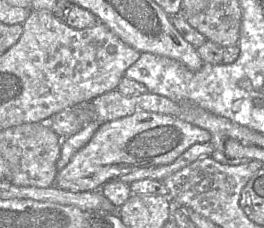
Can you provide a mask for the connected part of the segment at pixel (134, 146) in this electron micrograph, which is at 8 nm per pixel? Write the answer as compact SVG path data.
M141 111L99 126L90 141L56 174L55 184L71 192L100 189L106 182L138 168L165 165L176 160L195 143L209 142L211 134L180 117Z

